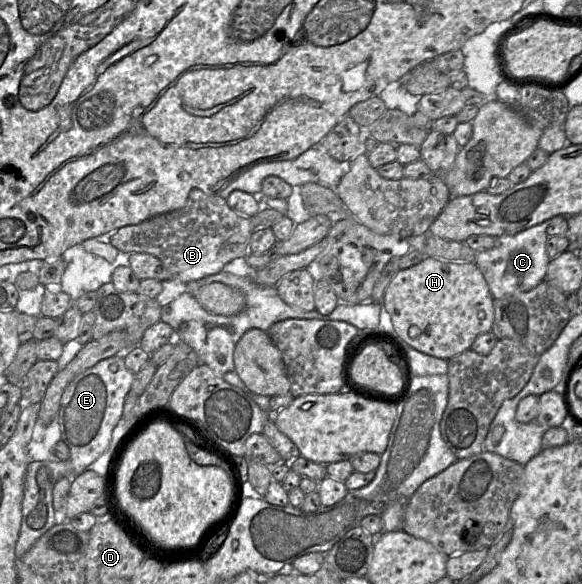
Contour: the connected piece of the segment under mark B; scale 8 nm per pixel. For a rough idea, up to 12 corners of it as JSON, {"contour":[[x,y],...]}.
{"contour":[[193,189],[110,244],[189,283],[246,257],[250,217]]}

